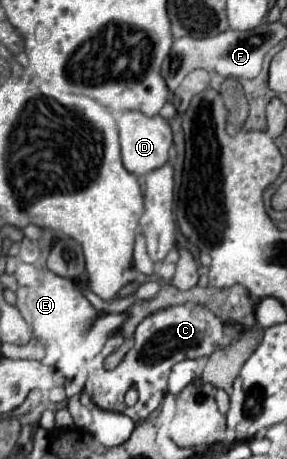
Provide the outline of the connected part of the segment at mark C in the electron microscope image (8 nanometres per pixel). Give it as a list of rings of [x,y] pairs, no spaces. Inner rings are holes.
[[[184,303],[184,305],[156,311],[156,313],[148,315],[136,327],[134,347],[126,353],[122,363],[112,371],[106,371],[102,367],[102,361],[114,349],[118,349],[122,345],[122,339],[120,339],[120,335],[116,335],[116,337],[110,337],[106,341],[104,349],[88,365],[88,381],[86,381],[84,391],[92,397],[94,405],[98,405],[100,409],[124,413],[132,421],[138,423],[138,421],[146,419],[148,415],[152,415],[158,409],[158,405],[162,403],[162,399],[168,391],[168,387],[166,387],[168,373],[170,373],[174,363],[184,361],[184,359],[200,359],[200,357],[212,355],[214,351],[226,347],[240,333],[242,333],[240,325],[222,323],[210,309],[206,309],[202,305]],[[130,387],[138,389],[138,403],[134,407],[124,405],[124,395]]]

